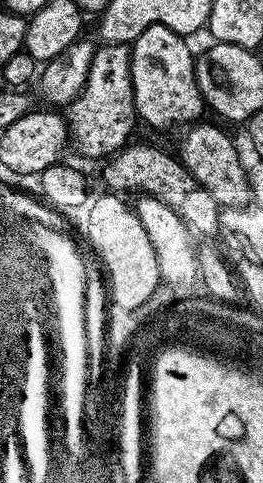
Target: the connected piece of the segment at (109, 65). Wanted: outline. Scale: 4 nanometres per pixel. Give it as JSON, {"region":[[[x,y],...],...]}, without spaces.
{"region":[[[103,43],[96,48],[85,87],[71,102],[69,112],[70,140],[87,157],[110,158],[132,140],[131,128],[137,125],[137,114],[128,46]]]}

